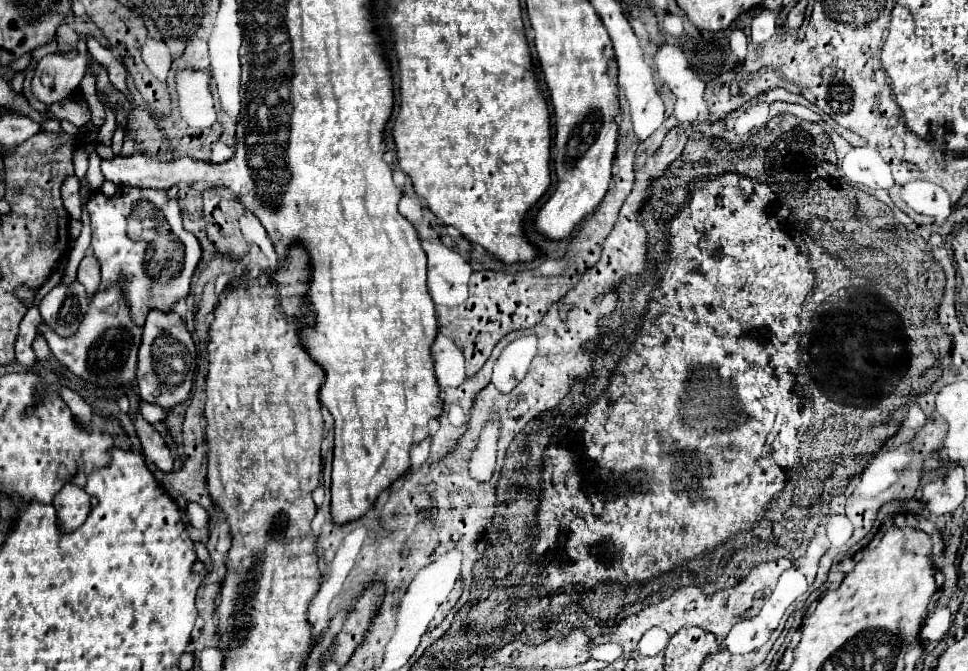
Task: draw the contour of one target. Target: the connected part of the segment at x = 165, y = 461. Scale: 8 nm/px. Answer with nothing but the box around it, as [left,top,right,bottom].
[133,407,173,473]

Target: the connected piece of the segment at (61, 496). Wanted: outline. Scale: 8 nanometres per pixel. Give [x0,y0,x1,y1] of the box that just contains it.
[53,483,91,533]

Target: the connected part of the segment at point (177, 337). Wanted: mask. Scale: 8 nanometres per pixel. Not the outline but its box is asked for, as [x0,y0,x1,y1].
[137,309,195,409]

